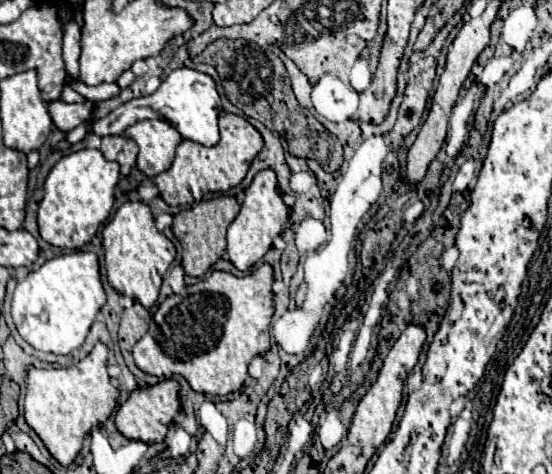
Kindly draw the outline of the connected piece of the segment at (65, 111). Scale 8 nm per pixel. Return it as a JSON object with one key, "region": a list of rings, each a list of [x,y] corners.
{"region":[[[54,100],[50,102],[50,118],[52,122],[62,130],[62,132],[68,132],[80,124],[84,124],[90,114],[94,112],[96,104],[92,100],[84,100],[80,104],[68,104],[68,102],[62,102],[62,100]]]}

